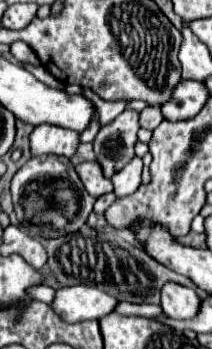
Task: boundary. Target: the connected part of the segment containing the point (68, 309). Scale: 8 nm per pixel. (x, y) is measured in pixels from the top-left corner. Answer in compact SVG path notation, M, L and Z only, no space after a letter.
M74 285L74 287L56 289L56 295L50 307L66 323L78 323L86 319L100 319L112 313L116 303L118 301L112 299L112 295L100 289Z

